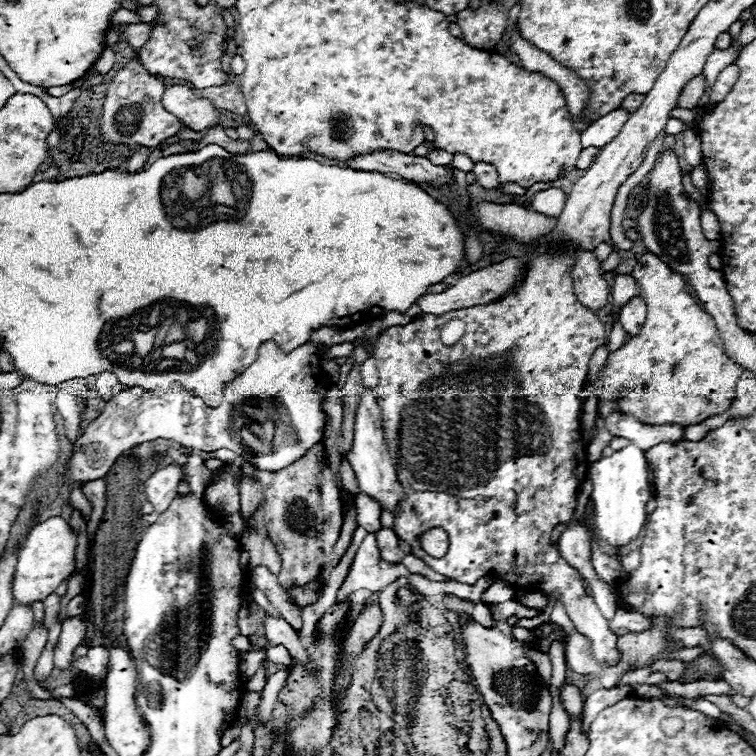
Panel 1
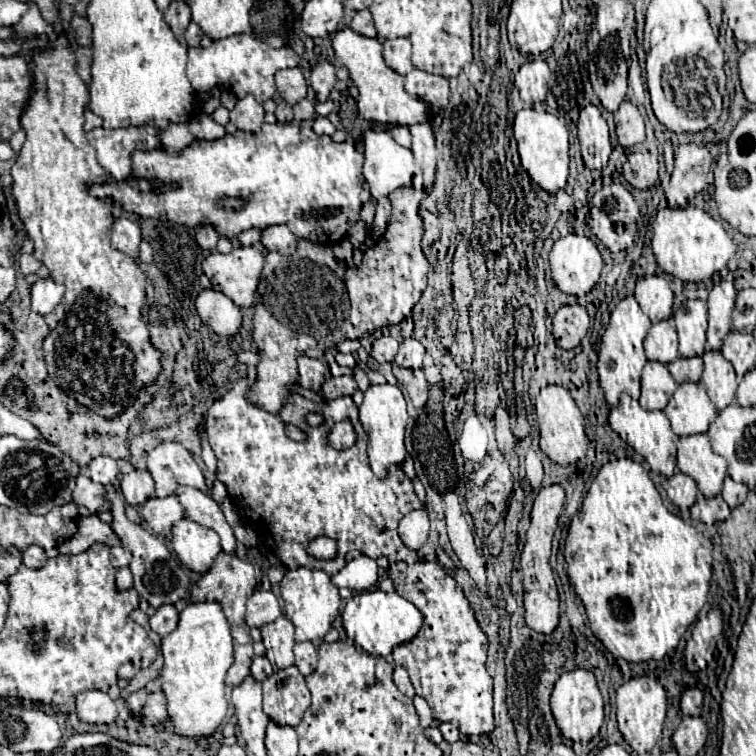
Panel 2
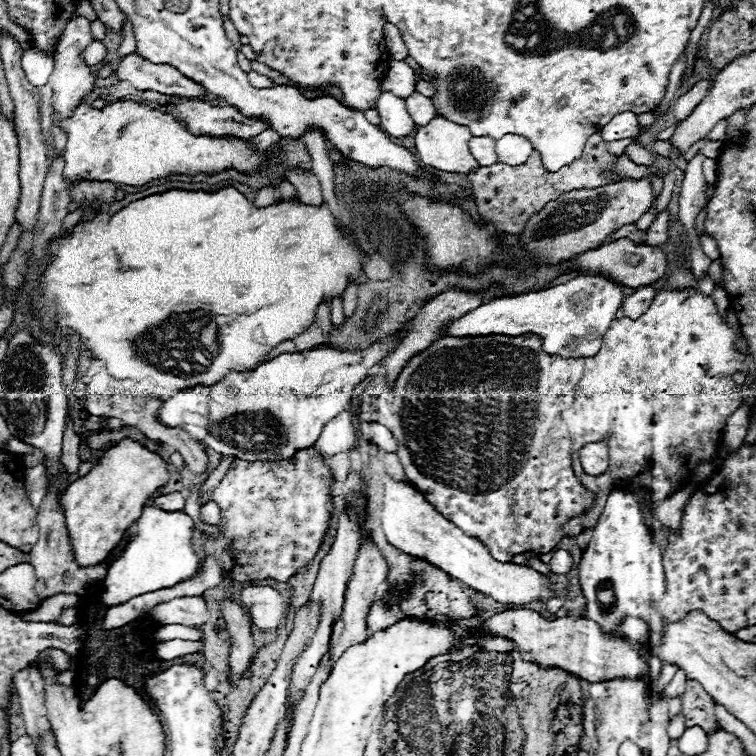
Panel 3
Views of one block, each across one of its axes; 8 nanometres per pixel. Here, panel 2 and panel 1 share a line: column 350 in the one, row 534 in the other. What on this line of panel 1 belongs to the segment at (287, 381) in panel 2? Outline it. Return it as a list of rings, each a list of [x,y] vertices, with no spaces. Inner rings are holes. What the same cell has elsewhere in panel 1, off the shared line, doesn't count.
[[[316,444],[292,466],[274,474],[272,484],[264,490],[264,512],[268,516],[268,536],[282,558],[278,582],[282,586],[302,586],[315,580],[327,567],[328,555],[344,522],[340,488],[328,470],[324,444]],[[286,532],[290,532],[290,536]]]

